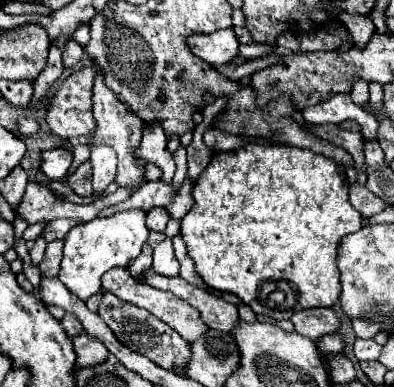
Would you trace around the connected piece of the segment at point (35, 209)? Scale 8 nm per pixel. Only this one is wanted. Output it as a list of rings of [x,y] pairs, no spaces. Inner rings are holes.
[[[30,182],[26,186],[22,202],[16,208],[16,214],[28,224],[52,222],[56,218],[78,218],[82,222],[88,222],[88,220],[96,218],[100,214],[100,210],[104,210],[112,204],[118,204],[130,196],[132,196],[130,192],[118,188],[116,192],[108,194],[104,198],[98,198],[96,202],[92,202],[88,206],[80,206],[80,204],[72,204],[72,202],[60,202],[54,198],[50,188]]]

